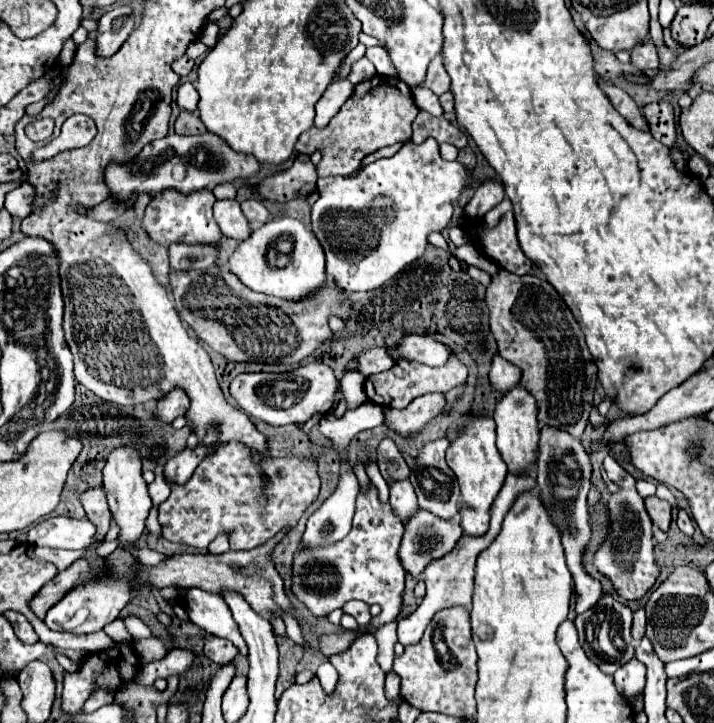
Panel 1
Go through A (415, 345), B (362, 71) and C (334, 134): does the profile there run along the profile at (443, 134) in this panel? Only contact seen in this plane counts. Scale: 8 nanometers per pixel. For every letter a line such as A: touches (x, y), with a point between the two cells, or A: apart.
A: apart
B: apart
C: touches (411, 125)

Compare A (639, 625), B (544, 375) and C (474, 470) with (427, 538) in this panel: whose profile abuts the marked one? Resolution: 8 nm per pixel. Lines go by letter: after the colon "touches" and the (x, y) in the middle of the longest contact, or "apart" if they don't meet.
A: apart
B: apart
C: touches (461, 526)

